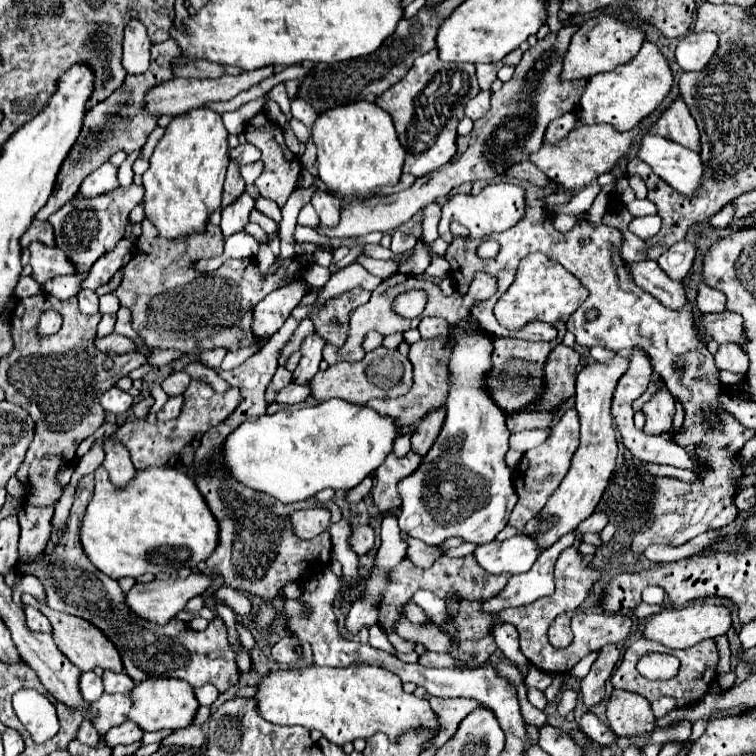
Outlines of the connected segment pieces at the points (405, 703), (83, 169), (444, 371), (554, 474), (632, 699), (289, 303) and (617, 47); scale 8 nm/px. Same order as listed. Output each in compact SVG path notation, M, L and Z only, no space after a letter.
M352 664L348 668L286 668L264 676L254 694L258 714L278 726L306 726L320 730L330 742L344 746L348 740L368 740L376 732L384 732L392 742L410 728L430 728L438 732L436 716L426 698L416 698L402 690L402 682L392 672L370 666Z
M172 40L154 44L152 46L150 68L144 74L140 74L140 76L126 76L124 84L112 96L108 96L104 102L100 102L100 104L96 104L94 108L88 110L88 114L84 118L82 134L78 136L74 148L70 150L68 158L64 160L62 170L60 170L58 180L56 180L56 188L54 188L50 200L46 202L46 206L38 212L38 216L36 216L38 220L48 220L50 214L54 214L58 208L62 208L62 204L66 204L78 192L78 188L84 182L84 178L90 172L94 172L98 166L102 166L114 152L124 150L126 154L132 154L134 150L140 150L146 144L146 138L156 128L156 120L158 118L148 116L142 110L144 94L152 86L164 82L164 80L170 80L174 76L172 68L170 68L170 60L172 60L174 52L178 52L178 50L174 50L174 46L176 46L176 42L172 42Z
M418 340L416 344L410 346L408 358L414 368L414 384L408 394L392 398L392 400L370 400L366 402L368 408L378 410L382 416L390 416L398 422L398 428L408 428L422 420L430 410L436 410L444 406L446 396L448 396L448 358L450 358L450 342L426 342Z
M570 408L564 412L564 416L560 418L560 422L552 428L552 436L540 444L538 448L528 450L522 460L518 462L514 476L518 476L514 480L514 488L518 494L518 504L514 506L512 514L510 514L510 526L514 526L516 530L522 530L526 526L526 522L530 518L534 518L544 504L548 502L548 498L554 494L554 490L560 486L562 478L566 476L568 468L570 468L570 460L578 448L578 430L580 430L580 422L578 422L578 412L576 408Z
M612 690L610 698L606 700L606 716L608 726L616 736L650 734L656 728L650 702L626 690Z
M296 280L288 286L270 292L264 300L260 300L254 306L254 318L252 318L254 336L256 338L272 336L296 308L296 304L302 300L302 296L306 294L304 288L306 284L302 280Z
M600 14L592 20L586 20L572 36L568 52L564 56L564 66L560 72L560 80L578 80L592 78L600 72L610 72L616 66L628 64L640 50L644 42L644 32L634 28L632 24L614 18L612 14Z

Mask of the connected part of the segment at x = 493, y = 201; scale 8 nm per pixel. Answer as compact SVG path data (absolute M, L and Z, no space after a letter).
M500 182L500 184L490 184L482 190L482 194L456 194L452 196L444 206L442 206L442 218L438 224L438 232L440 238L446 242L452 242L452 234L450 234L450 224L452 222L460 222L470 230L472 238L482 238L488 236L492 232L504 232L508 228L512 228L526 212L526 198L524 198L524 188L518 184L508 184L508 182Z

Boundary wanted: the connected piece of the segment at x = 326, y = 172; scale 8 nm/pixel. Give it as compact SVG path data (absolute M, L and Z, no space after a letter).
M358 100L354 104L330 108L312 124L312 140L318 148L320 180L336 190L338 198L354 194L358 200L372 198L370 190L378 186L394 186L400 180L404 164L404 148L396 136L392 118L378 104Z

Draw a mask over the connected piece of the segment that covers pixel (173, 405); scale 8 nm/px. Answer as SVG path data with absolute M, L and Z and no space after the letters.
M182 396L168 398L168 402L162 406L162 410L158 410L156 418L158 418L158 420L162 420L162 422L176 418L176 416L180 414L180 410L182 410L182 404L184 404L184 398L182 398Z

